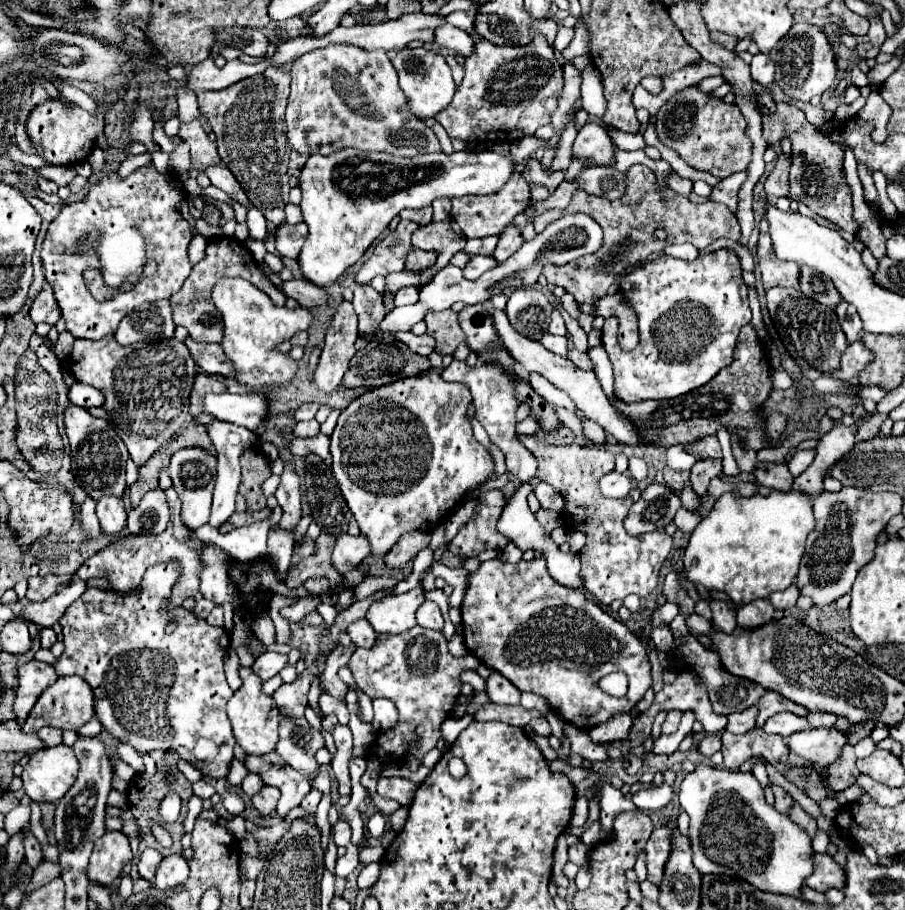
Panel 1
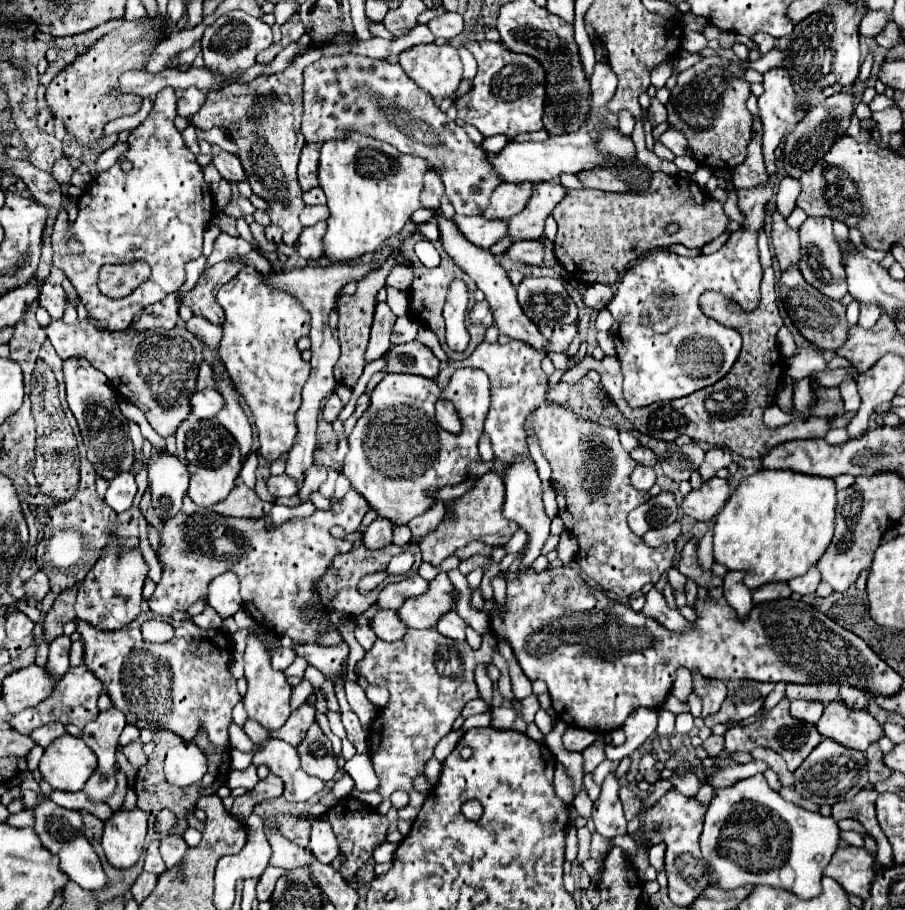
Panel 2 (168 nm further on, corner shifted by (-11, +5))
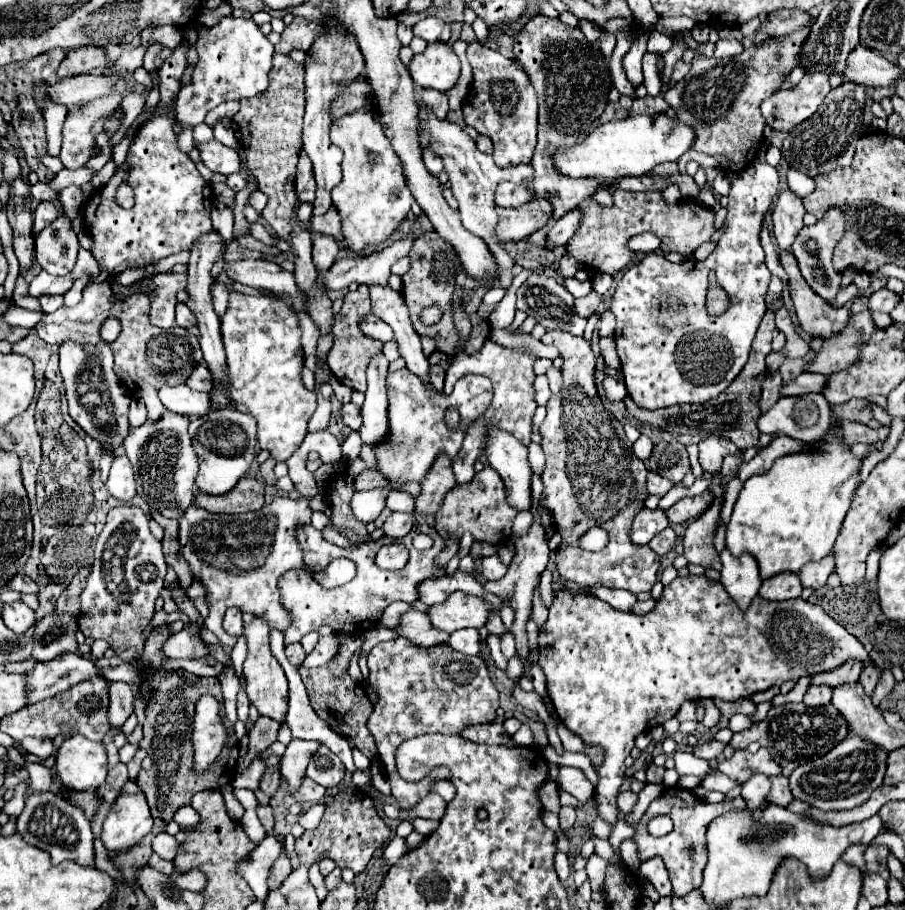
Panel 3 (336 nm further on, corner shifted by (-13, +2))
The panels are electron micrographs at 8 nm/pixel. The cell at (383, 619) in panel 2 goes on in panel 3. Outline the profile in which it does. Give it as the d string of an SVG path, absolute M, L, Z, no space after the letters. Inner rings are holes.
M406 611L400 617L396 633L398 637L410 639L414 645L422 645L422 647L432 647L432 645L448 641L448 633L434 629L428 617L420 611Z

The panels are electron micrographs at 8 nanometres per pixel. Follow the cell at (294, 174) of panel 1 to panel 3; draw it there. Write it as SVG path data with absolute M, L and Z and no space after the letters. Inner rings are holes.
M300 155L294 185L296 185L298 197L300 197L302 201L308 201L308 203L314 201L316 183L314 183L314 175L312 175L312 167L310 167L310 159L306 159L306 155Z

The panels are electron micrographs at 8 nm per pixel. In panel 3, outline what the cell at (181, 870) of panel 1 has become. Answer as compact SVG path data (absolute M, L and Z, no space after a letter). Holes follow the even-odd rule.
M158 833L156 837L154 837L154 841L152 841L152 849L154 849L154 853L158 853L162 859L166 859L166 861L172 861L174 857L176 857L176 851L178 851L178 841L176 841L176 837L172 837L172 835L168 835L168 833Z

